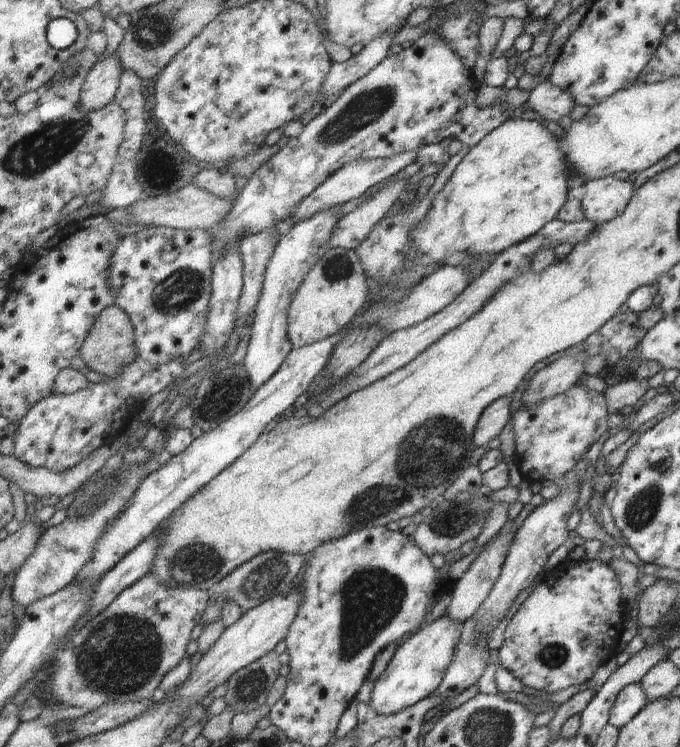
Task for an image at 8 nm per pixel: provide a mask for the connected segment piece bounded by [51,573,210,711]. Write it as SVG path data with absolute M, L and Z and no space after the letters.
M151 573L141 578L141 580L133 584L133 586L126 588L103 612L99 613L99 616L95 616L87 626L83 626L83 630L79 630L79 632L71 638L71 642L69 642L67 648L57 656L57 660L53 660L53 668L55 668L55 671L52 674L51 686L55 698L59 701L58 706L79 706L79 708L94 711L95 709L105 706L105 704L113 704L113 702L139 702L139 700L151 698L161 687L163 678L165 678L171 670L175 670L175 667L178 667L179 664L183 662L183 658L187 656L187 646L189 646L191 636L193 636L193 630L195 630L197 624L201 623L201 618L203 618L203 614L205 614L207 607L209 607L209 600L210 593L208 593L208 591L195 590L192 587L179 587L177 585L167 588L167 586L159 580L159 576L155 576L155 574Z

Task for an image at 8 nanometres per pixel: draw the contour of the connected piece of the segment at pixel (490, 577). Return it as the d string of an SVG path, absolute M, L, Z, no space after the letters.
M507 519L499 532L485 544L485 548L478 553L476 559L459 579L452 594L452 601L445 614L449 616L451 620L464 623L479 612L479 604L482 600L485 600L487 592L491 590L495 579L498 577L501 565L505 560L505 556L507 556L507 550L509 550L509 546L511 546L511 542L513 542L513 536L515 536L515 532L517 532L517 529L513 528L512 525L513 520Z

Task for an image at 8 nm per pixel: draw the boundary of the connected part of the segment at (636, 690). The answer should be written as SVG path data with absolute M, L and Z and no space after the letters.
M639 683L628 684L619 691L609 709L607 722L615 728L621 728L639 712L647 698Z

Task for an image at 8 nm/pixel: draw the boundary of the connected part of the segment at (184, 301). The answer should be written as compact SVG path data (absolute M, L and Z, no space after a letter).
M149 227L143 228L142 230L132 234L127 235L127 238L123 238L121 242L117 242L117 246L115 246L115 254L111 256L111 288L115 292L115 305L119 305L119 308L125 310L125 312L130 316L134 326L135 326L135 344L137 344L137 350L139 350L139 356L137 356L137 360L131 364L131 366L127 366L121 374L117 374L117 378L108 378L109 380L105 380L105 382L101 382L99 384L89 384L85 390L79 390L79 392L75 392L75 394L70 395L59 395L55 394L51 396L51 398L45 398L45 400L41 400L39 404L35 404L33 408L31 408L31 412L21 420L20 423L17 424L16 434L14 437L14 452L13 456L18 458L23 462L23 464L27 464L27 466L31 466L31 468L51 468L53 472L65 472L65 470L69 470L69 468L75 468L75 466L79 466L79 462L83 462L87 458L87 456L93 454L95 450L99 450L99 448L110 445L119 436L126 434L125 426L131 420L131 418L137 418L137 413L139 410L143 410L145 408L145 404L147 404L147 400L151 396L155 396L157 392L163 392L165 388L169 388L179 376L181 376L181 372L185 372L185 368L189 366L189 356L191 356L191 352L193 350L199 348L199 344L201 344L201 336L203 336L203 332L205 332L205 324L207 322L207 314L209 314L210 302L211 302L211 294L212 294L212 277L213 277L213 236L215 236L216 228L209 228L209 230L201 230L201 228L197 228L197 230L181 230L174 229L171 227Z

